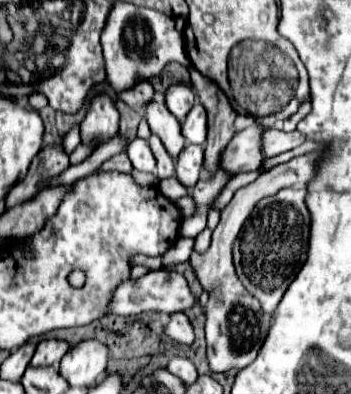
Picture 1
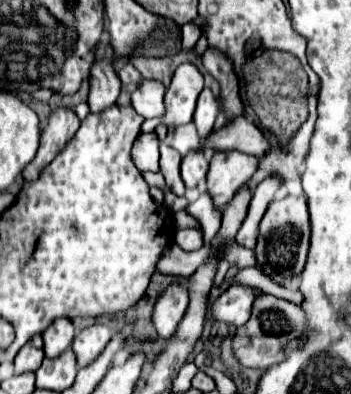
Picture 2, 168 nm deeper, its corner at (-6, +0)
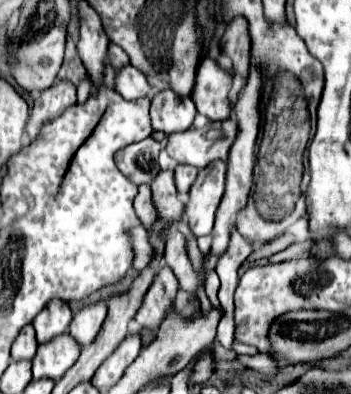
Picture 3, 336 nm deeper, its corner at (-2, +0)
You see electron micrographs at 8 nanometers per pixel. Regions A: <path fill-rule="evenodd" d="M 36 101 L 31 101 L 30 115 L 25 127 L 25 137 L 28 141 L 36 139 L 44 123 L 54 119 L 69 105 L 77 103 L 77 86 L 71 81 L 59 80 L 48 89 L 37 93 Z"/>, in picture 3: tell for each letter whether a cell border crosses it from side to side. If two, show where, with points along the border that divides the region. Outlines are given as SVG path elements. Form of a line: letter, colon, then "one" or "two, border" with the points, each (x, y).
A: one

